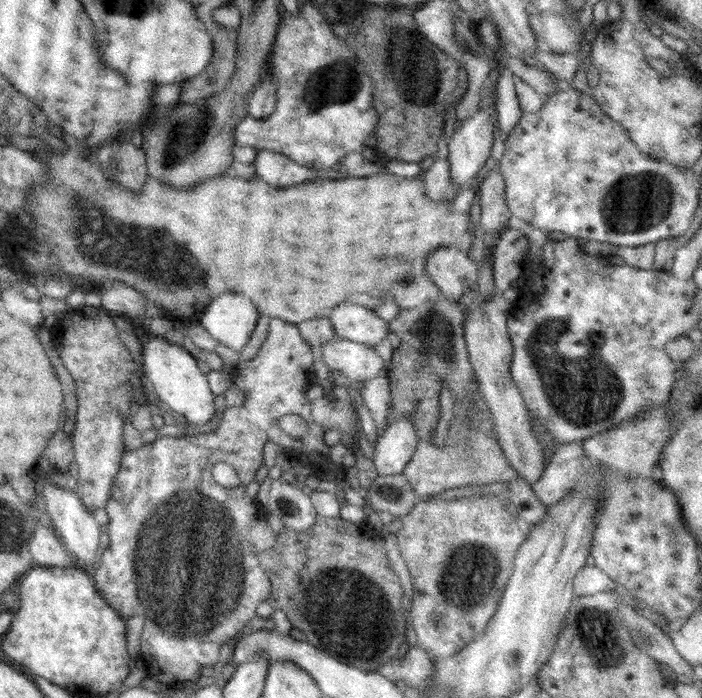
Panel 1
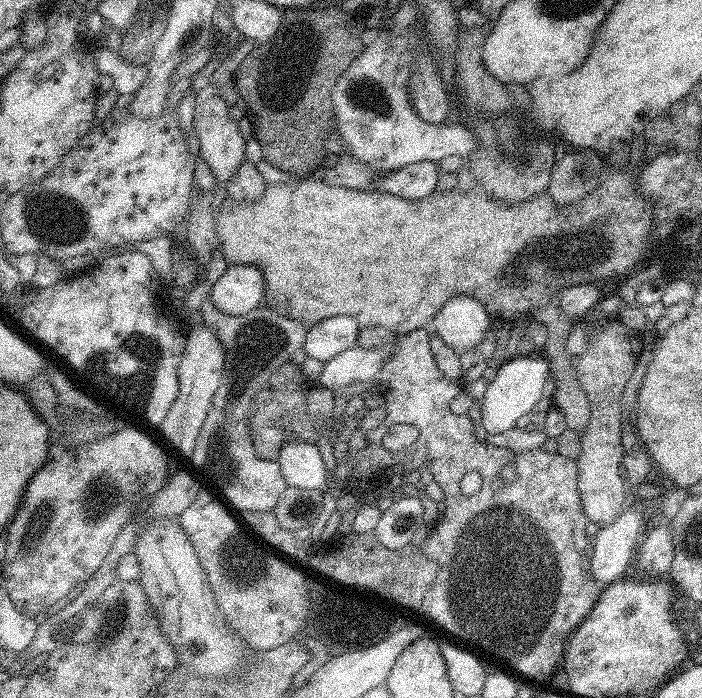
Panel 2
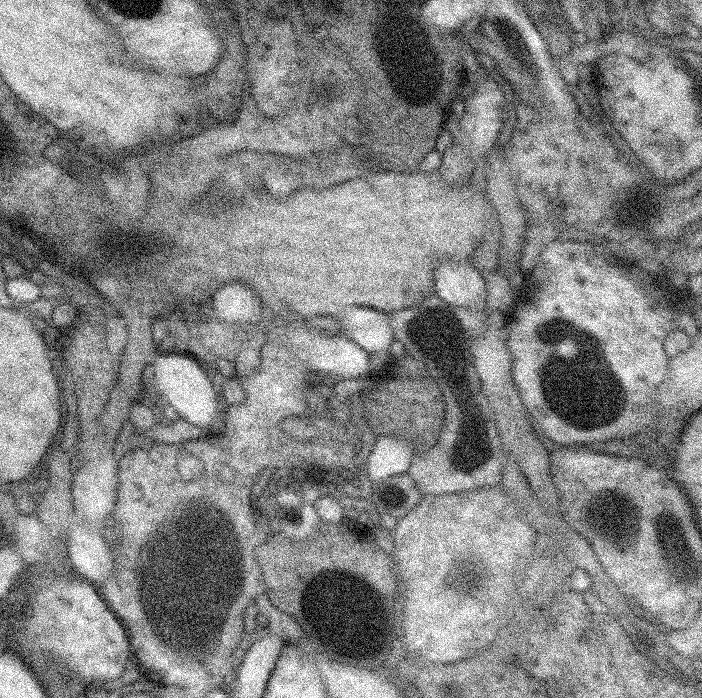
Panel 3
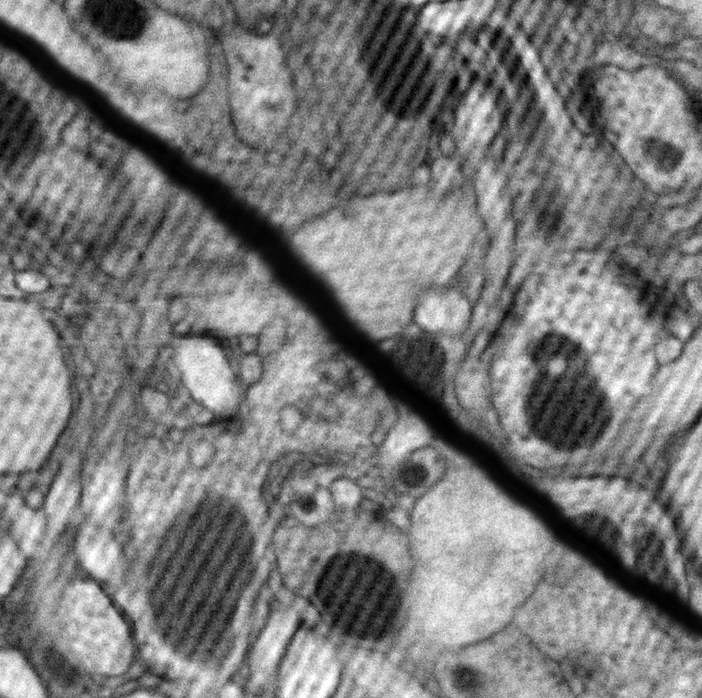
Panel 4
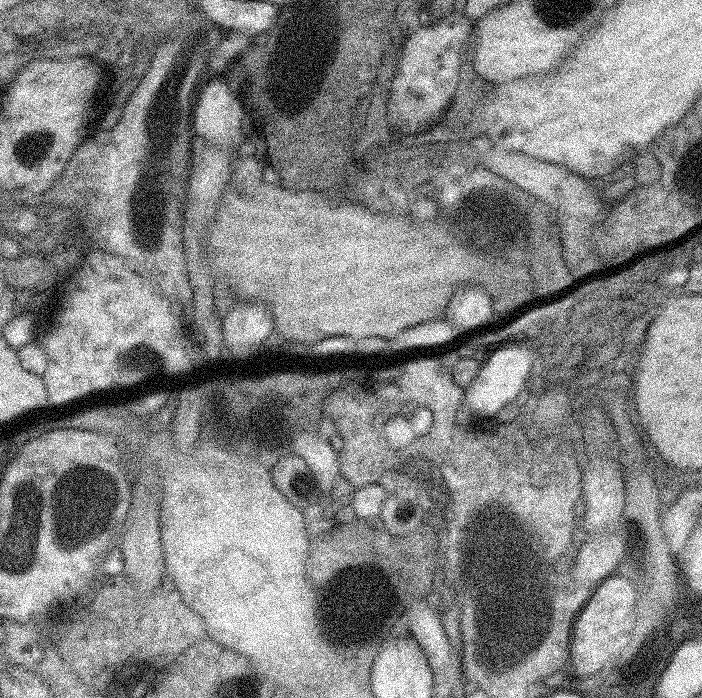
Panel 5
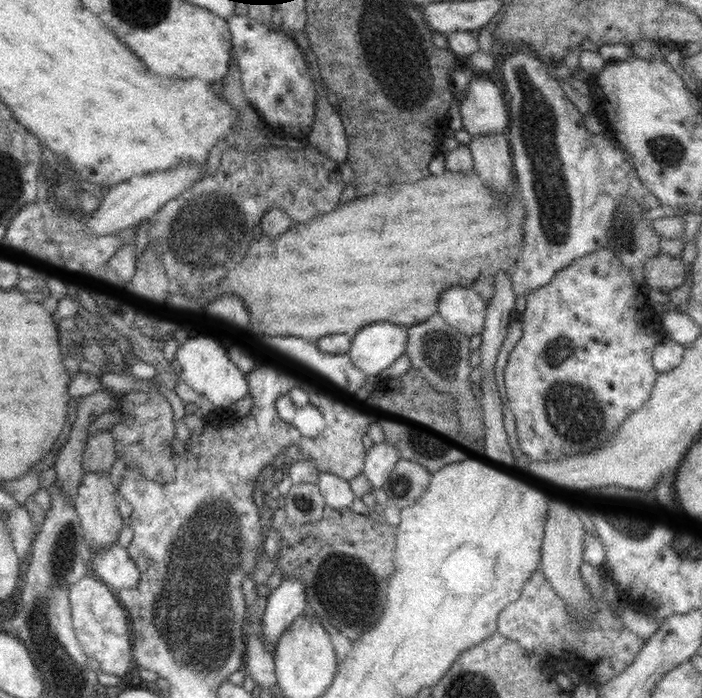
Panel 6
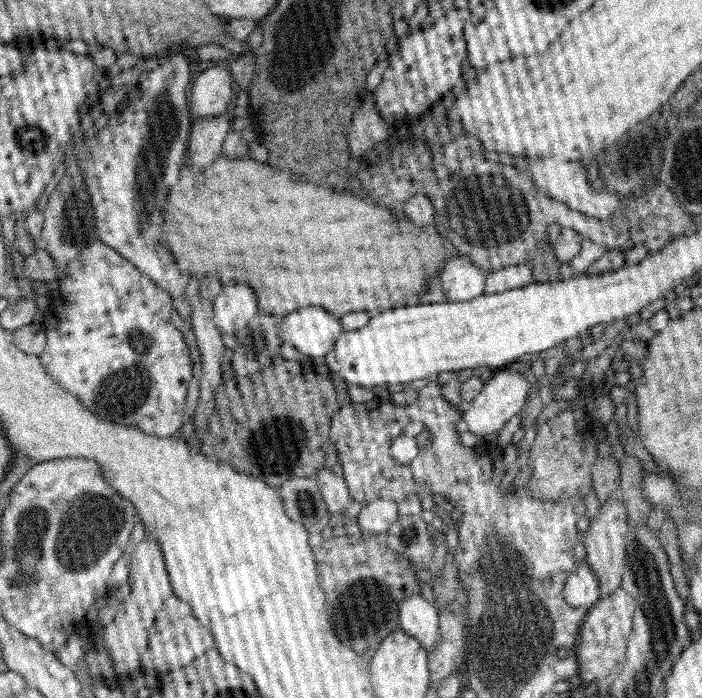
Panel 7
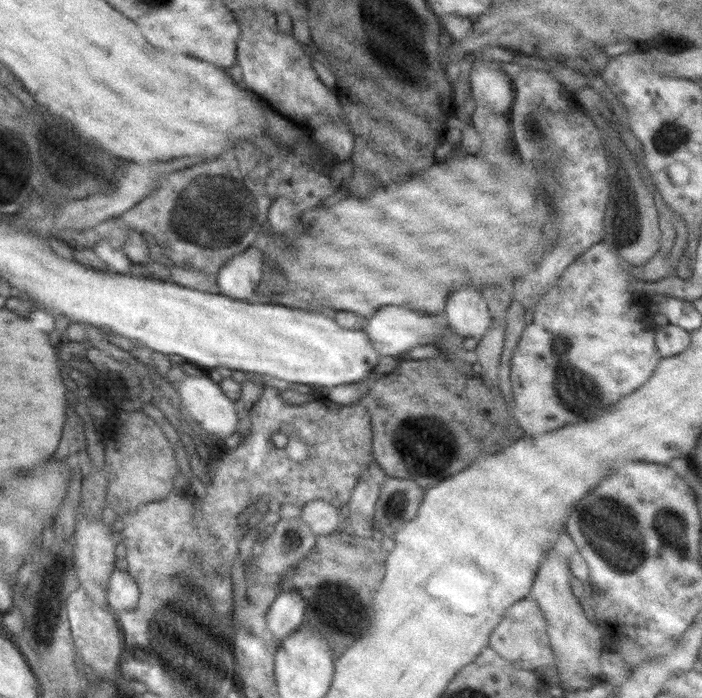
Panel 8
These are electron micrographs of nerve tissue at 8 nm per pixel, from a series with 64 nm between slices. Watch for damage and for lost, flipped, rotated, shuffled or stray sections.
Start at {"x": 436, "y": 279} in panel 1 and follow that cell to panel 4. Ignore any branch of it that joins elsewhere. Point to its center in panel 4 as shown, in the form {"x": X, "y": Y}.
{"x": 440, "y": 310}

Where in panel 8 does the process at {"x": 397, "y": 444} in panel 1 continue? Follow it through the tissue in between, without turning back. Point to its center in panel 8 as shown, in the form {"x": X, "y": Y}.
{"x": 361, "y": 508}

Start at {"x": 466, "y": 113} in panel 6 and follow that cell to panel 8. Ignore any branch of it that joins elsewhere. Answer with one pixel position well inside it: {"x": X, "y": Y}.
{"x": 491, "y": 87}

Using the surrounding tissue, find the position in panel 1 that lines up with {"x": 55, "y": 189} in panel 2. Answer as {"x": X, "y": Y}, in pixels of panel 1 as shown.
{"x": 637, "y": 175}

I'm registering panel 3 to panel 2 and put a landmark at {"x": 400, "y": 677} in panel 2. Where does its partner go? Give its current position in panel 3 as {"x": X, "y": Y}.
{"x": 311, "y": 692}

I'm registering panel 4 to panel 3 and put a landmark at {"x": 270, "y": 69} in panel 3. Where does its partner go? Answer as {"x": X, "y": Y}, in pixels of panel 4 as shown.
{"x": 252, "y": 90}

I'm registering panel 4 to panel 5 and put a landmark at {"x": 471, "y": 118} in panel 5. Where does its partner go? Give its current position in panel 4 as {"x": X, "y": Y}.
{"x": 210, "y": 134}

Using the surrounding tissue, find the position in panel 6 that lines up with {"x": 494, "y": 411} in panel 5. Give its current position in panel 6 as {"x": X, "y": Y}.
{"x": 212, "y": 400}

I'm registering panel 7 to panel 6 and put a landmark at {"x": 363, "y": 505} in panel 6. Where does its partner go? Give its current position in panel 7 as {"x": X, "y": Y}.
{"x": 345, "y": 526}

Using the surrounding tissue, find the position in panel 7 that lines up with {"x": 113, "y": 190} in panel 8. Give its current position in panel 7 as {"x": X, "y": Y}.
{"x": 588, "y": 190}

